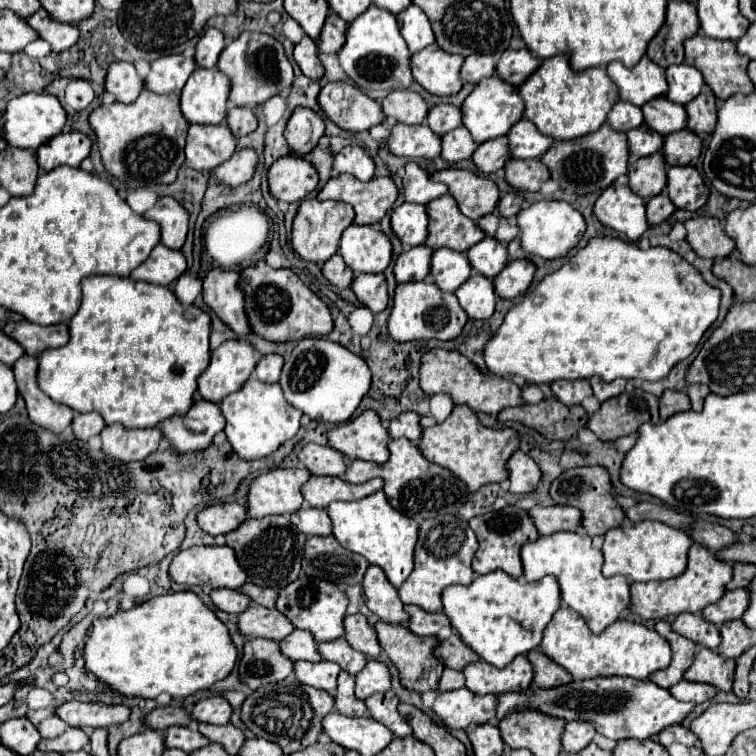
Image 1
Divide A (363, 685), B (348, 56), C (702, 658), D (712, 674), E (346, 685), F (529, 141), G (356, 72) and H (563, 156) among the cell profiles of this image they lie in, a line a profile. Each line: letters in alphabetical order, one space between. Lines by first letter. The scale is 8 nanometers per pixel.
A
B G
C D
E
F
H

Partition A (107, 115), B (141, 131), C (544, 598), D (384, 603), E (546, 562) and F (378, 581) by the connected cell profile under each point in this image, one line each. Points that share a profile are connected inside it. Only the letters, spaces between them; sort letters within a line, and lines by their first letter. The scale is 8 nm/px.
A B
C
D F
E

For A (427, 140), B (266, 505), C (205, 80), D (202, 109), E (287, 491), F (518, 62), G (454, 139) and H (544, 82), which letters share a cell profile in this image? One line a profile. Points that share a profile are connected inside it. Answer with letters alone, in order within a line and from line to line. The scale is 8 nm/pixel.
A
B E
C D
F
G
H

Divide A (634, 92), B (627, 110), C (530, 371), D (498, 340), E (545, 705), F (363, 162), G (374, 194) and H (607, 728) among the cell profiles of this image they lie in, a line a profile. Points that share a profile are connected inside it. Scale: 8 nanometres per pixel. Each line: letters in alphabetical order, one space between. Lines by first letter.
A
B
C D
E H
F
G

